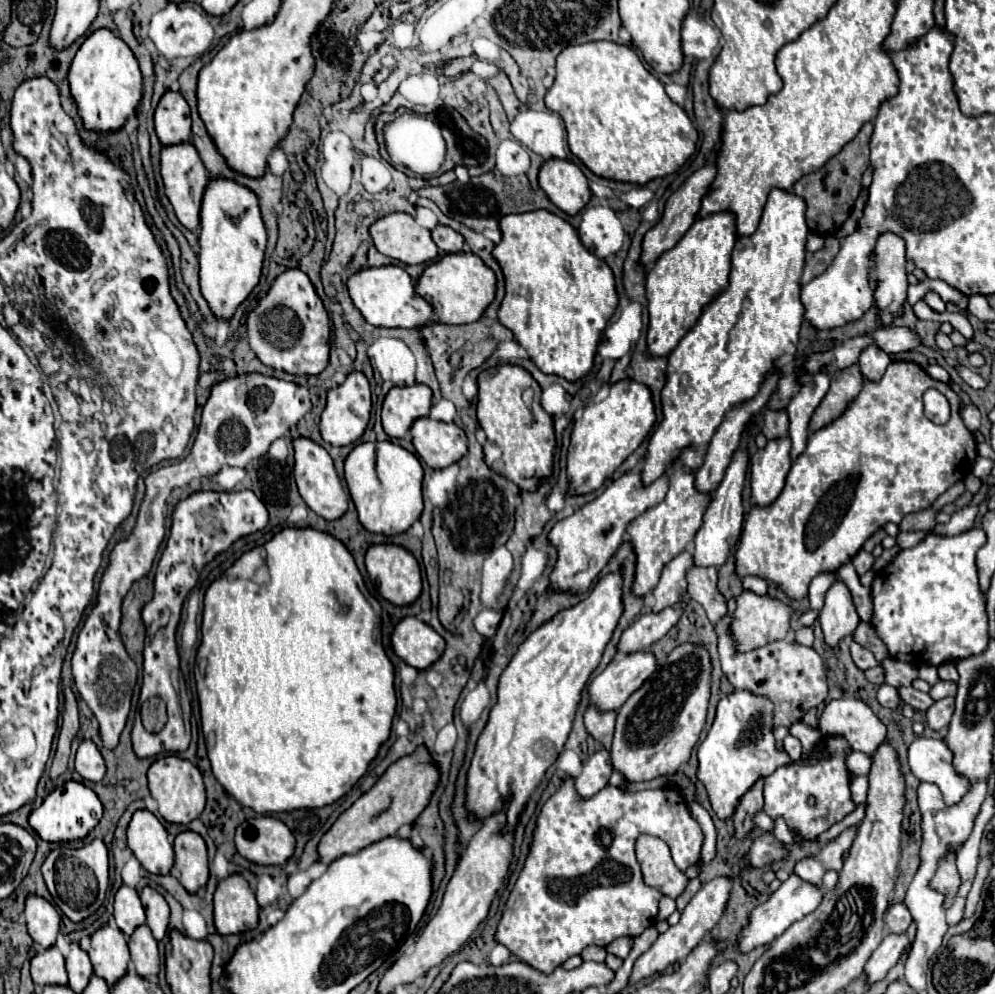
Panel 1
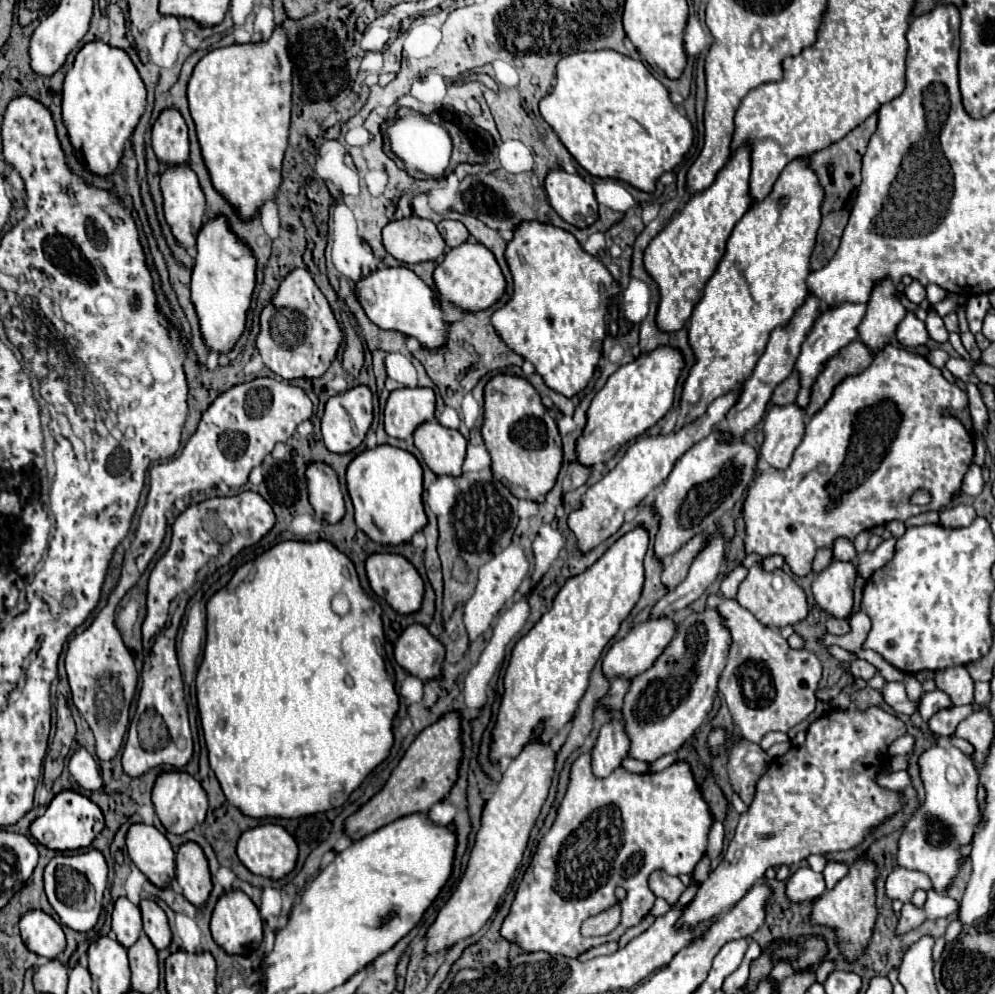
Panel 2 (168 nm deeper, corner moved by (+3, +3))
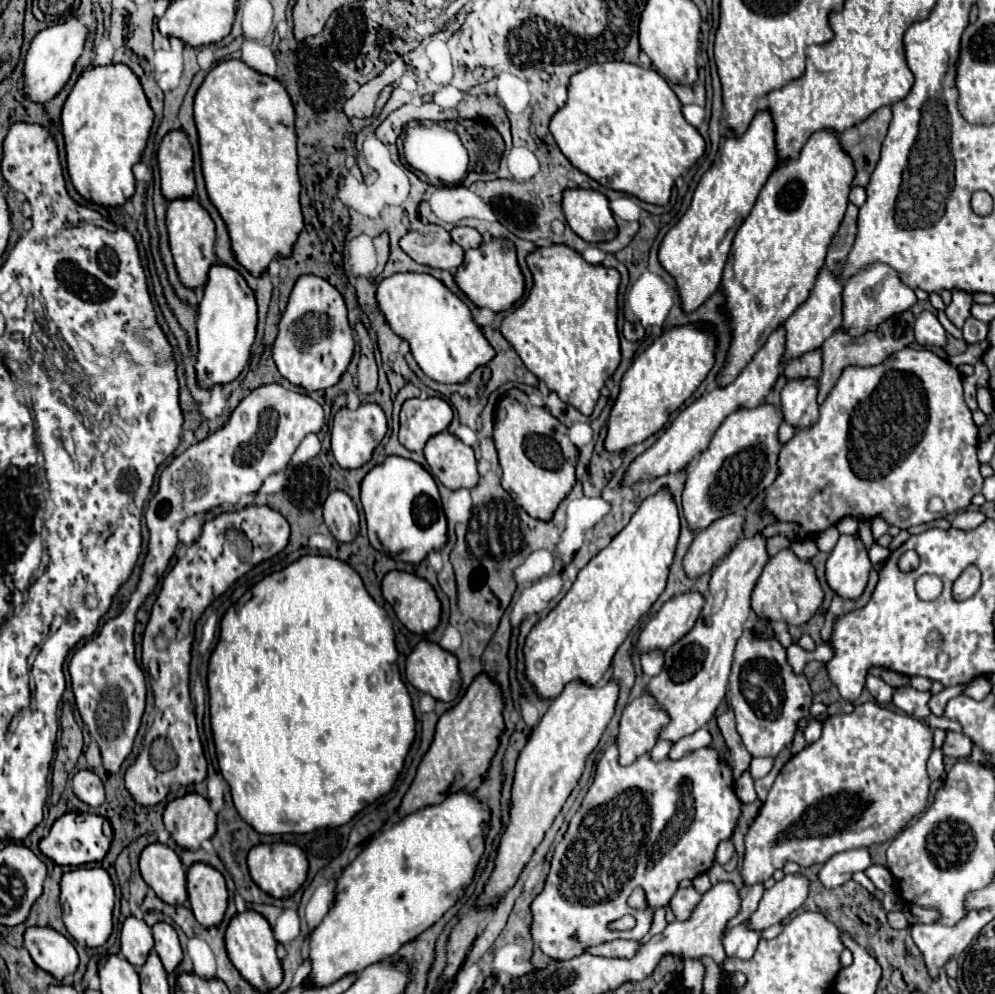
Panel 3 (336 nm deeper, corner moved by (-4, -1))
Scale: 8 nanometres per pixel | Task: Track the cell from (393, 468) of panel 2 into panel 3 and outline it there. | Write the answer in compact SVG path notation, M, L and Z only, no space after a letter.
M388 456L382 464L376 464L364 476L364 480L360 484L360 500L362 500L364 514L366 514L368 538L376 550L388 552L390 556L394 556L402 562L418 564L420 560L424 560L424 556L430 550L440 550L446 544L446 516L442 512L442 502L440 502L436 482L418 462L400 458L400 456Z

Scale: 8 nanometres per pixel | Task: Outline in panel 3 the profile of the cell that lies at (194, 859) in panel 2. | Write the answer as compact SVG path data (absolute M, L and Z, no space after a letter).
M194 862L188 868L188 900L202 926L210 928L220 924L228 906L224 876L210 864Z

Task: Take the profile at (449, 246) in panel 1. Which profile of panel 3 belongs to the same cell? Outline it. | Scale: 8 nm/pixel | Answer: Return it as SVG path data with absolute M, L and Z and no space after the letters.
M456 226L456 228L450 232L450 236L452 236L452 240L454 240L456 244L460 244L464 250L476 248L476 246L480 246L480 242L482 242L480 232L474 230L474 228L466 228L466 226Z

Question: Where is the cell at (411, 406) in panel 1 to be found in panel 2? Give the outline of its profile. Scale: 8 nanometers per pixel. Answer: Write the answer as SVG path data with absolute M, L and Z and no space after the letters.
M431 388L393 390L385 404L385 432L407 440L419 424L435 416L435 392Z

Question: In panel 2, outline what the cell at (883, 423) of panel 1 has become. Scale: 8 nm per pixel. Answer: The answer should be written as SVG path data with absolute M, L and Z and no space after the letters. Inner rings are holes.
M887 344L877 352L869 368L843 378L835 386L827 404L807 422L803 442L797 446L791 464L783 470L769 466L753 480L743 504L747 526L745 552L757 552L761 556L781 554L795 576L805 576L811 572L815 552L823 546L833 546L839 536L853 540L861 530L891 520L905 522L913 514L949 506L953 496L961 490L963 476L973 462L975 446L961 420L945 412L963 410L965 406L967 394L947 382L941 370L927 358ZM819 466L825 466L827 472L819 472ZM915 490L929 492L931 502L927 506L911 504L909 498Z

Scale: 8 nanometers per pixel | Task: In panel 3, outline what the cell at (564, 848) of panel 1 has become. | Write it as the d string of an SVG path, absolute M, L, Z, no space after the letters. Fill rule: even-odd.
M616 744L608 746L608 750L602 754L602 758L598 760L596 764L596 774L594 774L594 780L592 780L592 786L588 788L584 800L582 800L582 806L580 810L572 816L570 824L568 824L568 830L562 838L562 842L556 846L554 850L554 856L552 856L552 866L550 866L550 872L546 876L546 882L544 882L544 890L532 900L530 904L530 910L532 910L532 924L530 924L530 936L534 940L534 946L538 946L546 956L554 958L554 960L572 960L576 956L582 956L586 952L586 948L590 946L600 946L604 942L612 942L616 938L624 938L624 940L640 940L648 930L650 930L650 924L652 924L652 916L658 908L664 908L668 906L672 894L676 892L678 888L678 882L680 880L689 879L692 880L706 872L712 862L714 862L714 852L716 852L716 846L720 840L726 840L732 836L732 830L736 826L736 820L740 816L740 800L736 798L734 794L734 778L732 778L732 772L728 770L728 766L724 762L718 760L718 754L710 748L700 748L700 750L694 750L692 754L680 758L680 760L662 760L662 762L652 762L648 754L640 756L634 764L630 766L620 766L618 764L618 750L616 750ZM636 886L642 886L644 892L646 892L646 908L644 910L634 910L626 904L626 898L630 896L630 892L636 888ZM624 914L632 914L636 918L636 926L632 930L608 930L608 924L622 918Z

